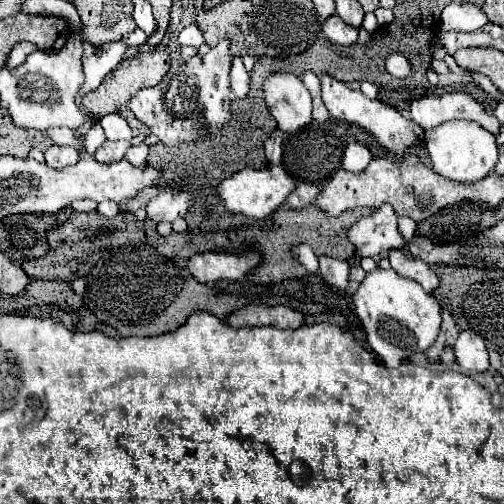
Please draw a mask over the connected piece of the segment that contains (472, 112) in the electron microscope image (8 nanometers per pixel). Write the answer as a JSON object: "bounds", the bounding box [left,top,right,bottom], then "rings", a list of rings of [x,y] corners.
{"bounds":[410,92,500,134],"rings":[[[466,92],[426,96],[426,98],[412,100],[410,116],[422,130],[432,130],[442,122],[458,120],[458,118],[460,120],[474,120],[494,134],[500,130],[500,122],[494,116],[490,116],[482,108],[482,104],[476,102]]]}

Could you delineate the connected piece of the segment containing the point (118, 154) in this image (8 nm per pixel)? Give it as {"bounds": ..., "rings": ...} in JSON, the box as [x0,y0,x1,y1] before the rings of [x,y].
{"bounds":[94,142,128,164],"rings":[[[104,142],[98,150],[96,150],[96,154],[94,154],[94,158],[98,160],[98,162],[104,162],[104,164],[110,164],[110,162],[118,162],[118,160],[122,160],[124,156],[126,156],[126,150],[128,150],[128,142]]]}

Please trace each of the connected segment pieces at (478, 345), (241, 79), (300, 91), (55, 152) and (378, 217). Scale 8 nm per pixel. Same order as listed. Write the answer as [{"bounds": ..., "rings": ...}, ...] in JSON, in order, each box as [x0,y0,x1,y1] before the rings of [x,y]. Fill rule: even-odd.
[{"bounds":[454,330,490,372],"rings":[[[472,330],[460,332],[460,336],[454,344],[454,352],[456,352],[456,362],[460,364],[462,370],[484,372],[484,370],[490,368],[484,340]]]},{"bounds":[230,58,250,98],"rings":[[[234,58],[232,60],[232,68],[230,68],[230,86],[232,86],[232,92],[238,96],[238,98],[244,98],[248,94],[248,88],[250,88],[250,76],[242,64],[242,58]]]},{"bounds":[264,74,312,132],"rings":[[[272,74],[264,84],[264,100],[282,132],[296,132],[312,120],[312,100],[294,74]]]},{"bounds":[44,145,78,170],"rings":[[[52,145],[44,153],[46,163],[56,170],[62,170],[66,166],[74,166],[78,162],[78,152],[74,148],[64,148],[64,146]]]},{"bounds":[348,204,406,256],"rings":[[[382,204],[380,208],[372,210],[368,216],[360,218],[358,224],[354,224],[350,230],[348,230],[348,240],[354,244],[356,248],[356,254],[358,256],[378,256],[382,252],[388,252],[392,248],[404,248],[406,242],[398,230],[398,214],[394,212],[394,208],[390,204]]]}]

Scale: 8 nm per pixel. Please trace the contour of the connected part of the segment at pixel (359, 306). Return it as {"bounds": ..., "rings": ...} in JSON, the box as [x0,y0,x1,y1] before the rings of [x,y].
{"bounds":[354,268,440,368],"rings":[[[374,268],[366,274],[358,290],[354,292],[356,316],[362,322],[366,340],[376,356],[388,368],[398,368],[412,354],[430,348],[440,332],[440,304],[438,300],[424,292],[424,288],[408,278],[398,276],[392,268]]]}

